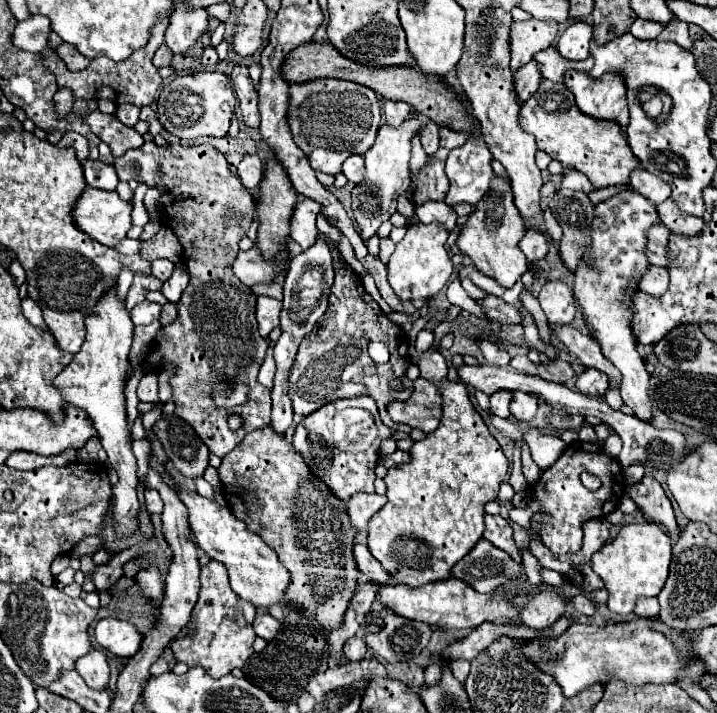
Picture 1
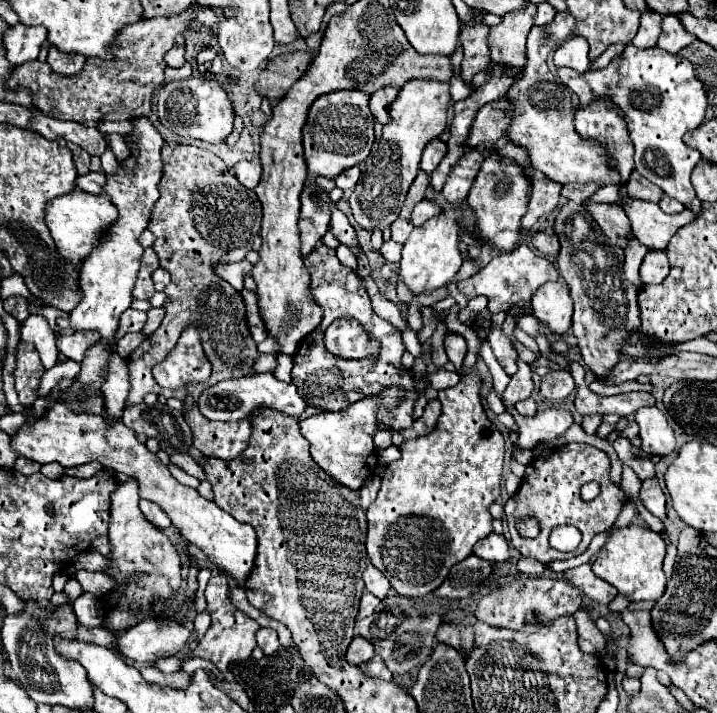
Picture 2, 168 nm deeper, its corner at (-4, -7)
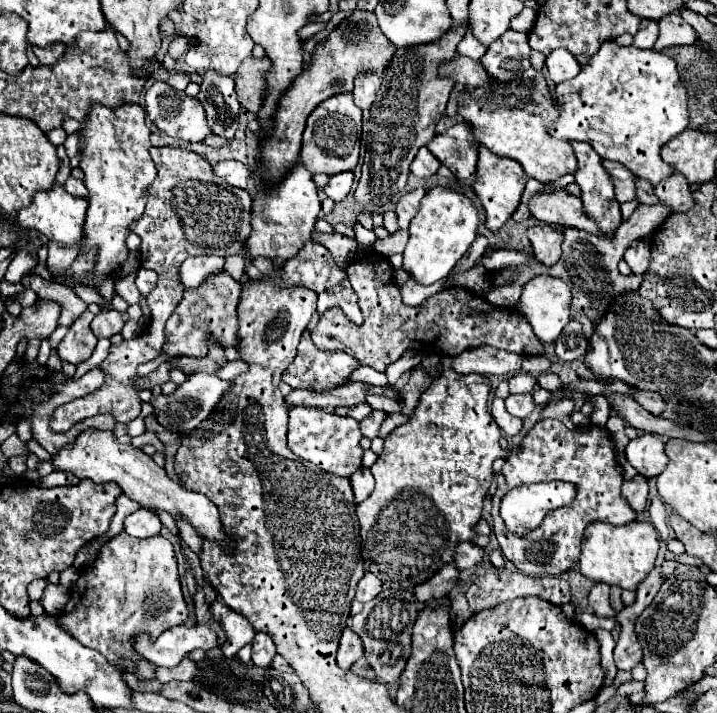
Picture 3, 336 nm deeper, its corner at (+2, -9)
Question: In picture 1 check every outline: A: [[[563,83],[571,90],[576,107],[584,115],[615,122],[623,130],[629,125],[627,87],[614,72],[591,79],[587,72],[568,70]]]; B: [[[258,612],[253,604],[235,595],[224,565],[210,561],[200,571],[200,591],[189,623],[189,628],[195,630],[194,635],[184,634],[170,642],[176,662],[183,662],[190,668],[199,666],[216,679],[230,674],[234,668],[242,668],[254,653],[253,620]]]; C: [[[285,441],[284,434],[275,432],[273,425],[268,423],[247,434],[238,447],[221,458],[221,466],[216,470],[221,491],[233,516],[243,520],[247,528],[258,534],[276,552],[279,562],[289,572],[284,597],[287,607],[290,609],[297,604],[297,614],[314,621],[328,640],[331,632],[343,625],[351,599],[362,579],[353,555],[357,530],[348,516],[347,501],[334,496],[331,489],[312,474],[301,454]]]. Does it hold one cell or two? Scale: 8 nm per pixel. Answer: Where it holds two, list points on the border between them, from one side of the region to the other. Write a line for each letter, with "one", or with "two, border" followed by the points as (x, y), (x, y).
A: one
B: one
C: one

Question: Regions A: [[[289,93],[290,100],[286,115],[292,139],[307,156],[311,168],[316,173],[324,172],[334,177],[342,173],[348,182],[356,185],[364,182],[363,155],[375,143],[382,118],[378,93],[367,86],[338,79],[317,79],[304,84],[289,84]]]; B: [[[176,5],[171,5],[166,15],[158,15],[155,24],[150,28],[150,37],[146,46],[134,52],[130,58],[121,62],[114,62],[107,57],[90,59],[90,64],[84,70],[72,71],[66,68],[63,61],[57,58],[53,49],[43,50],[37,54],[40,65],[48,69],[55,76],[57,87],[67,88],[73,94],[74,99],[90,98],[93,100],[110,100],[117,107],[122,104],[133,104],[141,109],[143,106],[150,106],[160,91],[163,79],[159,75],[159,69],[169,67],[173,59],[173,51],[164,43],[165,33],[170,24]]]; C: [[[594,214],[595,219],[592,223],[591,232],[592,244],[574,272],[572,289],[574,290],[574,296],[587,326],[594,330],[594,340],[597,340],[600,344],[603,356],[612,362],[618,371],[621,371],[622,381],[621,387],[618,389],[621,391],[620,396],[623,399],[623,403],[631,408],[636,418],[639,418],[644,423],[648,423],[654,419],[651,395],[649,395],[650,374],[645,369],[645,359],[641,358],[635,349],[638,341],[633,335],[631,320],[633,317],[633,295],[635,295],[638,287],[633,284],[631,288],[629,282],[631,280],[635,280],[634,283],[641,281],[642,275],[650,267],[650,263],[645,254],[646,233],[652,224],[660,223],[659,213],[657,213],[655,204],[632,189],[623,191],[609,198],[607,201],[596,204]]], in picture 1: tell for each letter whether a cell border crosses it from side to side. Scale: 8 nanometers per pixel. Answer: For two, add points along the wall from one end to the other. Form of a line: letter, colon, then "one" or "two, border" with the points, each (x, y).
A: two, border (362, 155), (351, 155), (342, 164), (341, 172)
B: two, border (163, 42), (155, 50), (151, 58), (152, 63), (158, 69)
C: one

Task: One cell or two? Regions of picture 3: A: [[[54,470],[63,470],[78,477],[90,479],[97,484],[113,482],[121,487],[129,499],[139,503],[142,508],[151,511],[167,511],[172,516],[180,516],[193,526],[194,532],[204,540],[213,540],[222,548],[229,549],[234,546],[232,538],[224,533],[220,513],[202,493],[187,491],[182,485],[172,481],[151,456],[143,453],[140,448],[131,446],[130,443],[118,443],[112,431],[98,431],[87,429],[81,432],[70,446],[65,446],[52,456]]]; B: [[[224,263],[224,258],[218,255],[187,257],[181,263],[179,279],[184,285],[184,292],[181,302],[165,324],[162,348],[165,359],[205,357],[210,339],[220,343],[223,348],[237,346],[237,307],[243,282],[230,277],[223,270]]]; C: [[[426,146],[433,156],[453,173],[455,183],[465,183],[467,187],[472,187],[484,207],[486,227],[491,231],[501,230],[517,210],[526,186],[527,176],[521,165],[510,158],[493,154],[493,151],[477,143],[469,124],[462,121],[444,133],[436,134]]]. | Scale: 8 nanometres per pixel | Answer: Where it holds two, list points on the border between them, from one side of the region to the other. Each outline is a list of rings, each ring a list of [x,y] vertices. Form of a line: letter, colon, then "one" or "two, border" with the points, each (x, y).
A: one
B: two, border (222, 270), (207, 276), (194, 288), (184, 288)
C: two, border (480, 145), (477, 149), (475, 179), (472, 187)

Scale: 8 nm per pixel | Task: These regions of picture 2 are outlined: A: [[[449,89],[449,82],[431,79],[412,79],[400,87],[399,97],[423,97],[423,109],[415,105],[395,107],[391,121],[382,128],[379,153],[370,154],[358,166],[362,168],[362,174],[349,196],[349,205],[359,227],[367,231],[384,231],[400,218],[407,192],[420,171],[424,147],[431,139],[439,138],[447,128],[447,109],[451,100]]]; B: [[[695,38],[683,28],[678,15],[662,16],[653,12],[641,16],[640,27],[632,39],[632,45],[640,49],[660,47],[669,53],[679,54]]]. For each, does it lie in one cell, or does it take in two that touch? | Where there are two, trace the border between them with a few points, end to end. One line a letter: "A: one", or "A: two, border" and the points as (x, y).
A: one
B: two, border (663, 16), (661, 31), (656, 46)

